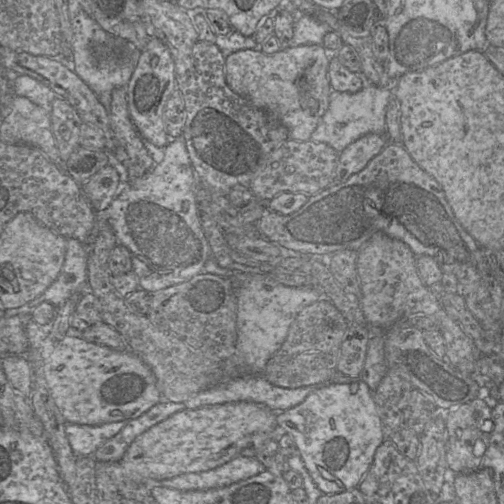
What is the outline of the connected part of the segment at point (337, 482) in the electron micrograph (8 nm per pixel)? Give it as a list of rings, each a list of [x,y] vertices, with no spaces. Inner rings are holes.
[[[361,379],[350,383],[329,382],[317,387],[297,406],[276,413],[278,428],[293,437],[309,474],[323,494],[358,488],[373,463],[377,448],[386,439],[372,391]]]

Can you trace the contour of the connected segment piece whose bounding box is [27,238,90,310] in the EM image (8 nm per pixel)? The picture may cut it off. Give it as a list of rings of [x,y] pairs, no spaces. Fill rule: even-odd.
[[[67,238],[67,251],[61,272],[46,291],[27,305],[34,310],[39,304],[49,302],[61,308],[73,295],[88,293],[87,259],[89,248],[74,238]]]

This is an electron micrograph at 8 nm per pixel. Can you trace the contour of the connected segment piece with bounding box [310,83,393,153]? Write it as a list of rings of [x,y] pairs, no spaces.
[[[366,83],[363,88],[356,93],[332,90],[329,96],[329,106],[318,126],[313,131],[310,140],[313,142],[326,143],[340,153],[349,144],[366,134],[385,134],[386,109],[392,97],[393,84],[392,86],[377,86]]]

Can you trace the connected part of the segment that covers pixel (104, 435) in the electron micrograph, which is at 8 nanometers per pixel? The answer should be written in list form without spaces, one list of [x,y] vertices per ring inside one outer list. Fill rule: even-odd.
[[[108,422],[99,425],[66,423],[65,434],[77,457],[92,456],[102,444],[116,435],[126,422]]]

